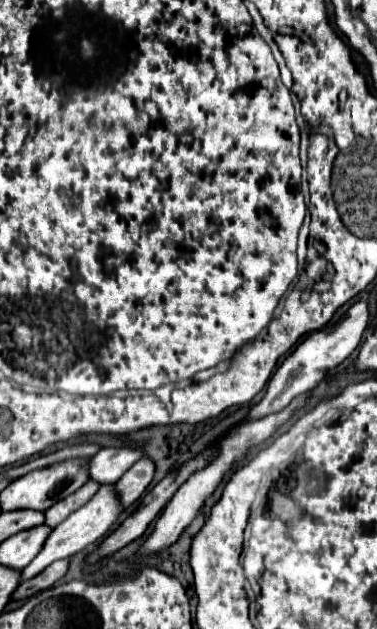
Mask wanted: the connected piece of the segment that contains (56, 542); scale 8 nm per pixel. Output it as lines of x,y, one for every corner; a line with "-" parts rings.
103,485
103,487
99,487
97,495
95,495
87,505
83,505
83,507
77,509
75,513
71,513
63,523
59,523
59,525
49,533
49,537
47,537
43,549
39,551
39,555
21,571
19,581
27,581
27,579
39,575
39,573
41,573
45,567
49,567
53,561
69,559
69,557
73,557
75,553
83,551
85,547
93,545
97,539
101,539
101,537
109,531
109,527
117,521
119,513
121,513
121,509
119,509
119,501
115,501
113,485

